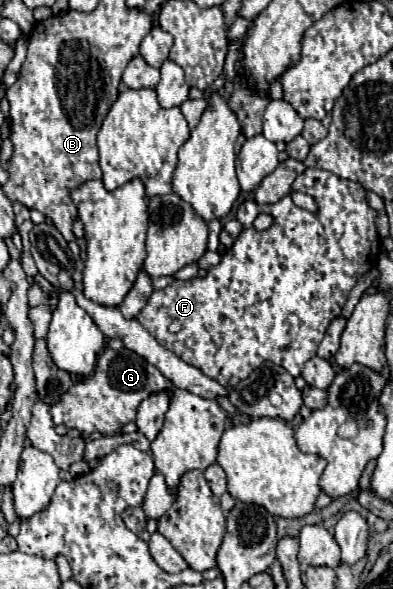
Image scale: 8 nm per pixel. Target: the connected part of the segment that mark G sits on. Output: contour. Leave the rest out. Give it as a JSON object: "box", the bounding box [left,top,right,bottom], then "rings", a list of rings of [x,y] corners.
{"box":[50,347,172,437],"rings":[[[106,347],[98,357],[94,373],[72,385],[50,407],[50,413],[56,425],[78,429],[82,437],[88,437],[90,433],[116,435],[126,423],[136,419],[136,407],[140,405],[142,399],[146,399],[156,391],[168,391],[168,389],[172,389],[172,383],[146,359],[128,349],[114,351]]]}

